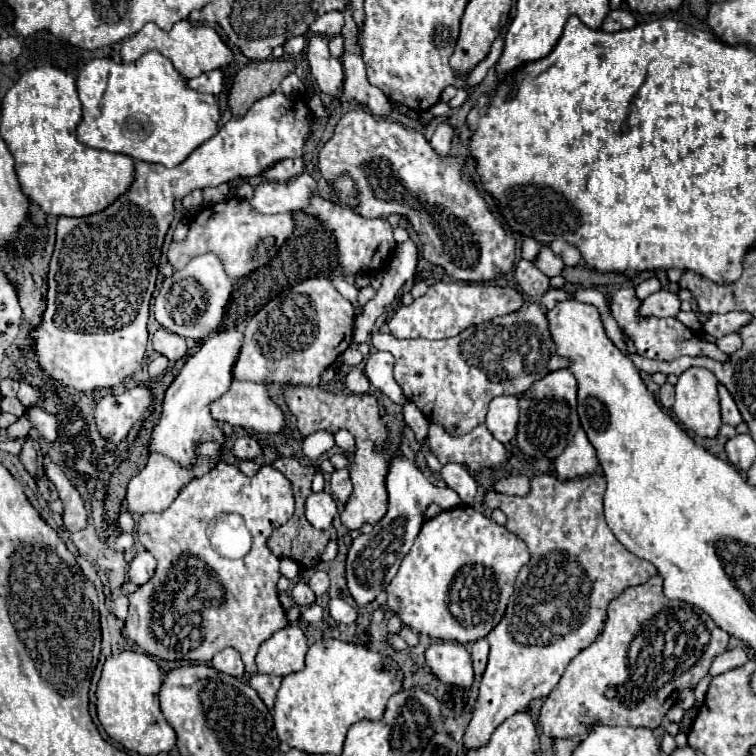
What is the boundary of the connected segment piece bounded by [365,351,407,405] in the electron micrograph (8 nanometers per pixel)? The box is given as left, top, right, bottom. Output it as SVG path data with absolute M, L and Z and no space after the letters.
M371 351L371 355L365 361L365 375L369 377L371 385L381 389L391 401L397 405L405 405L405 395L401 387L393 379L393 365L395 357L387 351Z

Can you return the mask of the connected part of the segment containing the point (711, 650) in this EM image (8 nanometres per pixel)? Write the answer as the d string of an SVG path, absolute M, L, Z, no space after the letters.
M655 575L647 583L629 587L607 609L607 623L595 643L583 649L565 669L559 685L549 693L539 711L543 733L553 739L567 739L587 735L593 725L631 725L655 729L661 725L665 713L675 705L683 689L695 685L709 673L717 655L727 649L729 633L719 629L713 619L685 601L669 601L661 591L661 577Z

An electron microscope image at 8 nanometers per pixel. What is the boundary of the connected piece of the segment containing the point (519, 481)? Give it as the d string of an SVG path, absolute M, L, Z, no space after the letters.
M509 475L505 479L499 479L493 489L497 493L505 493L505 495L527 495L529 491L529 479L525 475Z

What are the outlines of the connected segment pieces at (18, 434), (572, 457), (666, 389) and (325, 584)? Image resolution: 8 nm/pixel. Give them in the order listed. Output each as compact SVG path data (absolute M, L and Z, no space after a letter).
M17 419L13 425L7 427L7 437L11 437L11 439L27 439L29 429L31 429L31 423L27 423L27 419Z
M583 429L577 431L575 439L555 459L555 471L561 479L575 479L575 477L591 475L597 471L597 465L599 461L597 461L595 449L589 443Z
M665 383L665 385L661 385L659 401L661 401L661 405L663 405L665 409L669 409L669 407L673 405L673 401L675 401L675 389L673 389L673 385L671 385L671 383Z
M313 571L311 575L309 575L309 587L313 589L313 593L317 595L317 597L321 597L323 593L327 593L327 589L329 589L329 577L327 577L327 573L325 571Z

